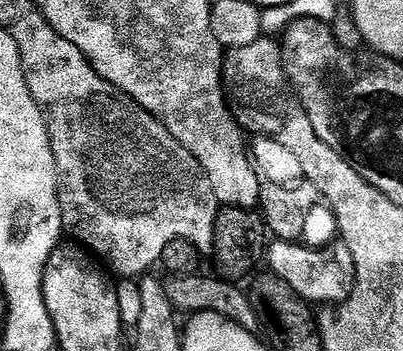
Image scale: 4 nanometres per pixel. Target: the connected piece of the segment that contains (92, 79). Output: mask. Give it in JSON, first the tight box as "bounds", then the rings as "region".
{"bounds":[16,21,222,279],"region":[[[32,21],[32,29],[16,29],[16,37],[20,37],[20,45],[24,45],[22,71],[26,79],[26,87],[30,87],[30,95],[34,99],[34,103],[44,113],[44,126],[48,132],[50,147],[54,151],[56,194],[60,200],[64,233],[67,236],[72,236],[69,238],[73,242],[83,246],[89,254],[99,258],[109,270],[112,268],[117,273],[117,278],[120,279],[136,279],[141,275],[147,274],[151,270],[148,268],[152,264],[155,266],[159,262],[166,243],[170,243],[174,239],[186,239],[192,246],[200,250],[201,254],[211,254],[216,215],[220,212],[222,206],[216,200],[214,191],[208,182],[207,175],[200,170],[200,164],[190,155],[190,151],[186,151],[186,147],[182,147],[172,138],[170,131],[166,131],[163,123],[151,117],[135,101],[130,100],[129,97],[125,97],[124,93],[118,87],[106,83],[106,79],[99,77],[92,69],[92,66],[88,64],[87,59],[82,55],[82,51],[78,51],[78,47],[66,43],[66,39],[62,39],[62,35],[58,35],[48,25],[40,25],[40,21]]]}

